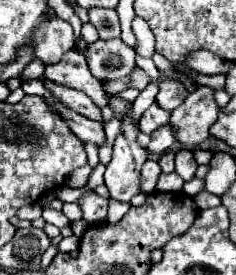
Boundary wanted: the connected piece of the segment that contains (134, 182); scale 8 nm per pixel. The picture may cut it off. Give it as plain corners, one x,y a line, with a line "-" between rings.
132,110
126,112
122,122
122,132
114,142
112,162
104,174
104,186
112,200
130,202
134,194
140,192
140,146
124,148
124,140
136,140
138,128
130,122

